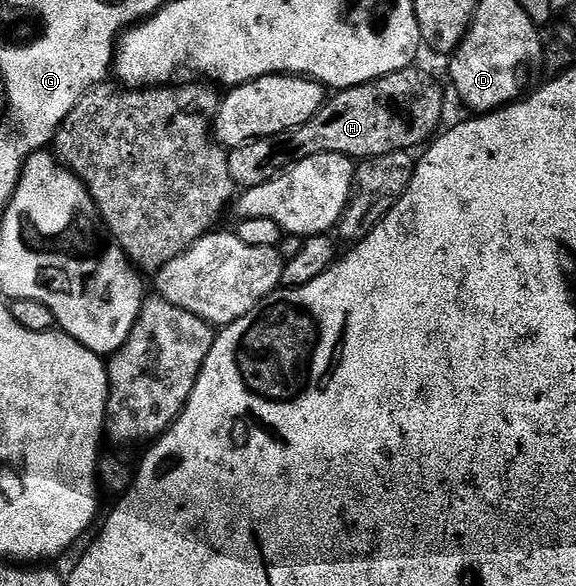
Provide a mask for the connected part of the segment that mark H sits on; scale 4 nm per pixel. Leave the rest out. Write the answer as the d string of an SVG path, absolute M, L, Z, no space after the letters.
M412 65L404 71L348 87L346 91L335 91L332 99L330 96L323 108L296 131L286 131L273 137L255 139L243 147L230 148L227 151L229 177L233 177L236 188L246 189L261 185L292 163L326 151L362 161L393 153L396 149L415 149L418 143L426 144L440 130L443 91L417 68Z

